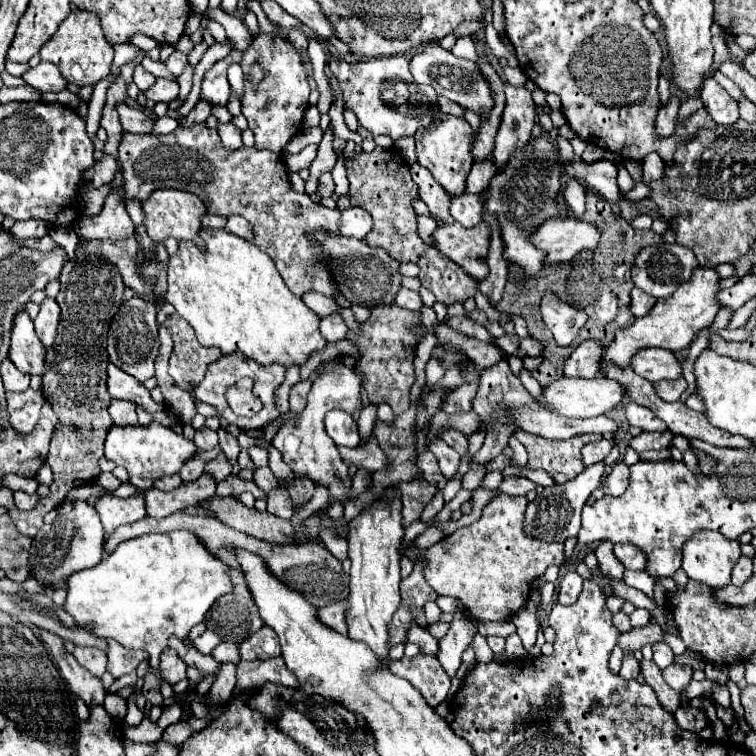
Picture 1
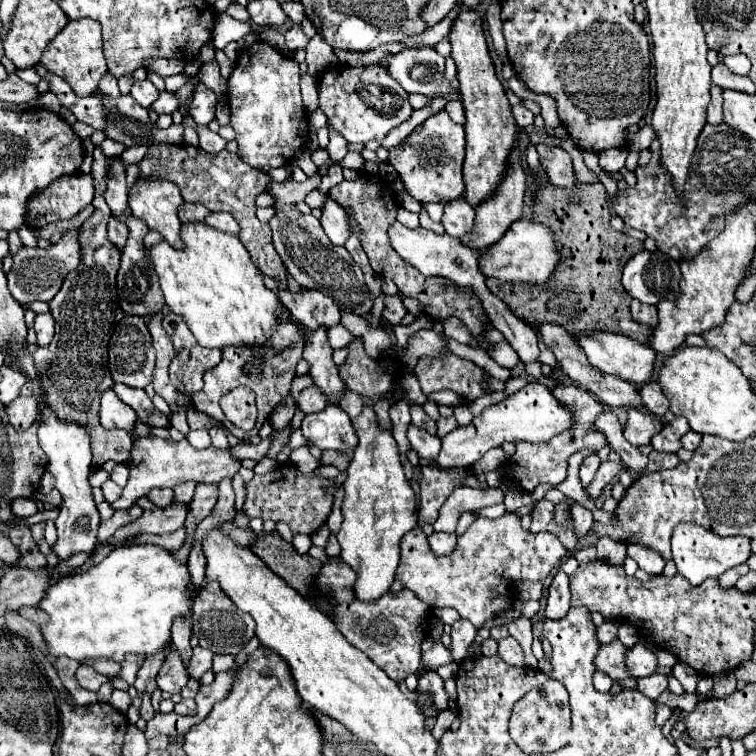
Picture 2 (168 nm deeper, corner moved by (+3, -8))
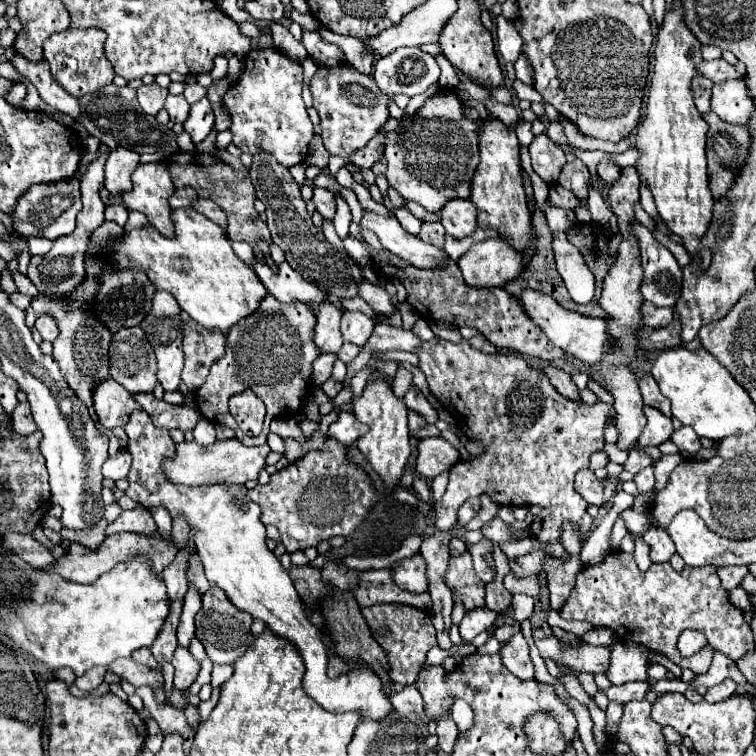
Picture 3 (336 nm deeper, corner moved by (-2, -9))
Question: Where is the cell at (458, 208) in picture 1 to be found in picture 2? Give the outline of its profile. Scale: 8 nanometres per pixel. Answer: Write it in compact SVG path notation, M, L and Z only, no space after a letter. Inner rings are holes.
M453 199L445 203L445 213L443 213L443 227L451 237L461 239L465 233L471 231L475 219L475 209L465 201L465 199Z

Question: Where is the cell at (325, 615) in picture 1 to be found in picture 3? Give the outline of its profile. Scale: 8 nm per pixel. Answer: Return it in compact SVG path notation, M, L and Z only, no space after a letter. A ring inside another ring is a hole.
M376 604L370 608L362 608L362 614L370 626L372 638L384 648L388 658L388 676L394 684L414 684L424 662L426 652L436 646L436 630L432 626L430 614L424 610L416 610L414 606L400 604Z

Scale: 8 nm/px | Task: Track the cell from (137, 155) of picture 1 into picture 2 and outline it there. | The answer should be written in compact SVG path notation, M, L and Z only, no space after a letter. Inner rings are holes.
M187 143L179 145L151 145L145 157L139 163L143 177L155 177L171 181L179 187L185 201L203 203L209 211L229 211L239 223L239 239L251 255L251 261L273 279L287 279L287 269L281 263L281 257L275 253L271 243L271 229L267 223L261 223L255 215L255 197L263 193L271 181L259 169L249 167L239 159L239 155L223 149L221 153L207 153L201 147L191 147Z

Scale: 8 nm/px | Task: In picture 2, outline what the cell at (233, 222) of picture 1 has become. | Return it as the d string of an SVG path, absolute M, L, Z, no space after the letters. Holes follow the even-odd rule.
M225 211L209 213L207 219L205 219L205 223L209 223L211 227L215 227L215 229L219 229L219 231L229 231L229 233L233 233L233 235L239 233L237 221L231 217L231 213L225 213Z

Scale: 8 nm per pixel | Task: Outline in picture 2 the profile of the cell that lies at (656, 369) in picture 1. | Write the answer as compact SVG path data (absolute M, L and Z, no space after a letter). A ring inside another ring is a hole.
M591 331L587 335L579 335L575 341L577 341L579 349L587 355L589 363L595 365L597 369L601 369L603 373L611 373L611 375L621 377L635 385L643 385L651 379L653 365L655 365L655 351L651 347L647 347L631 337L609 333L609 331Z

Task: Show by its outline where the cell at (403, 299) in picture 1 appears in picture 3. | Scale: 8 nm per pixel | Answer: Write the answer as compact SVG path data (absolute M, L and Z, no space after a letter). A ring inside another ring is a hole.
M366 280L360 282L360 296L362 296L362 298L364 298L364 300L366 300L378 314L392 316L394 310L396 310L396 306L392 304L390 294L388 294L384 288L374 286L374 284L366 282Z

